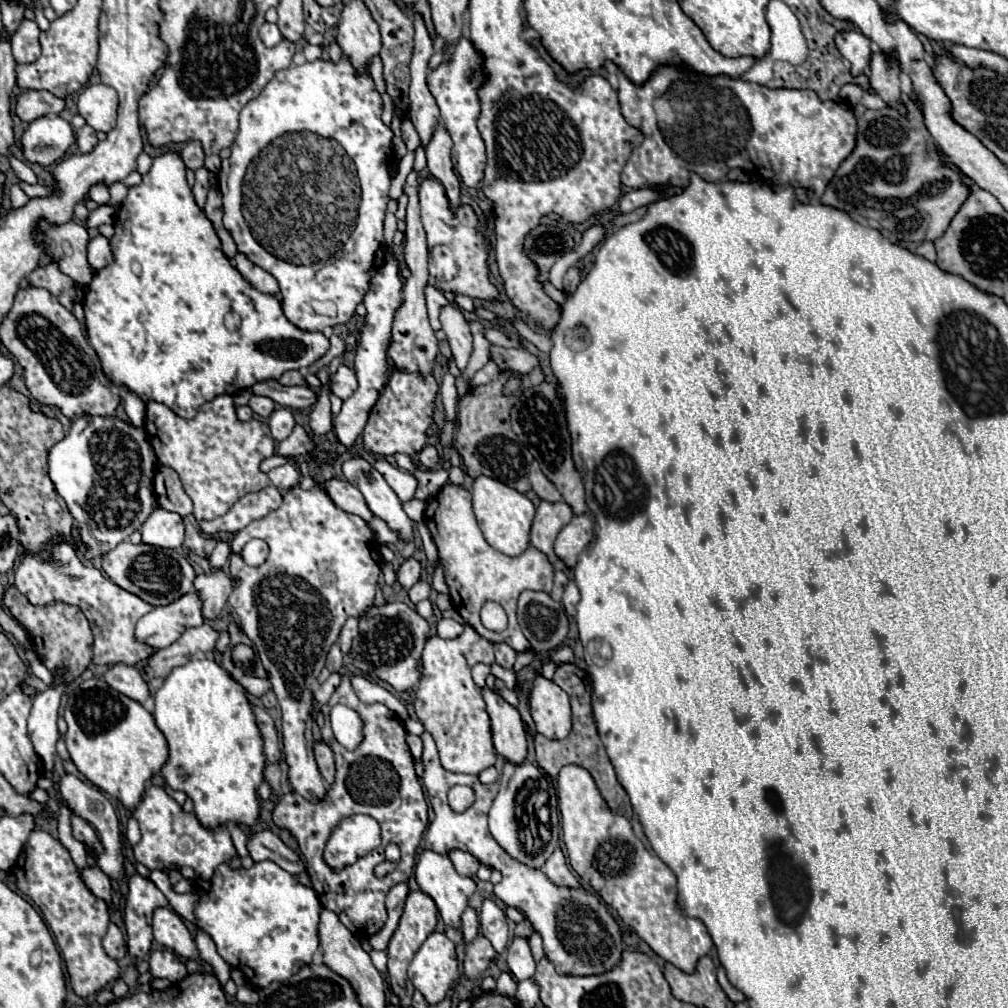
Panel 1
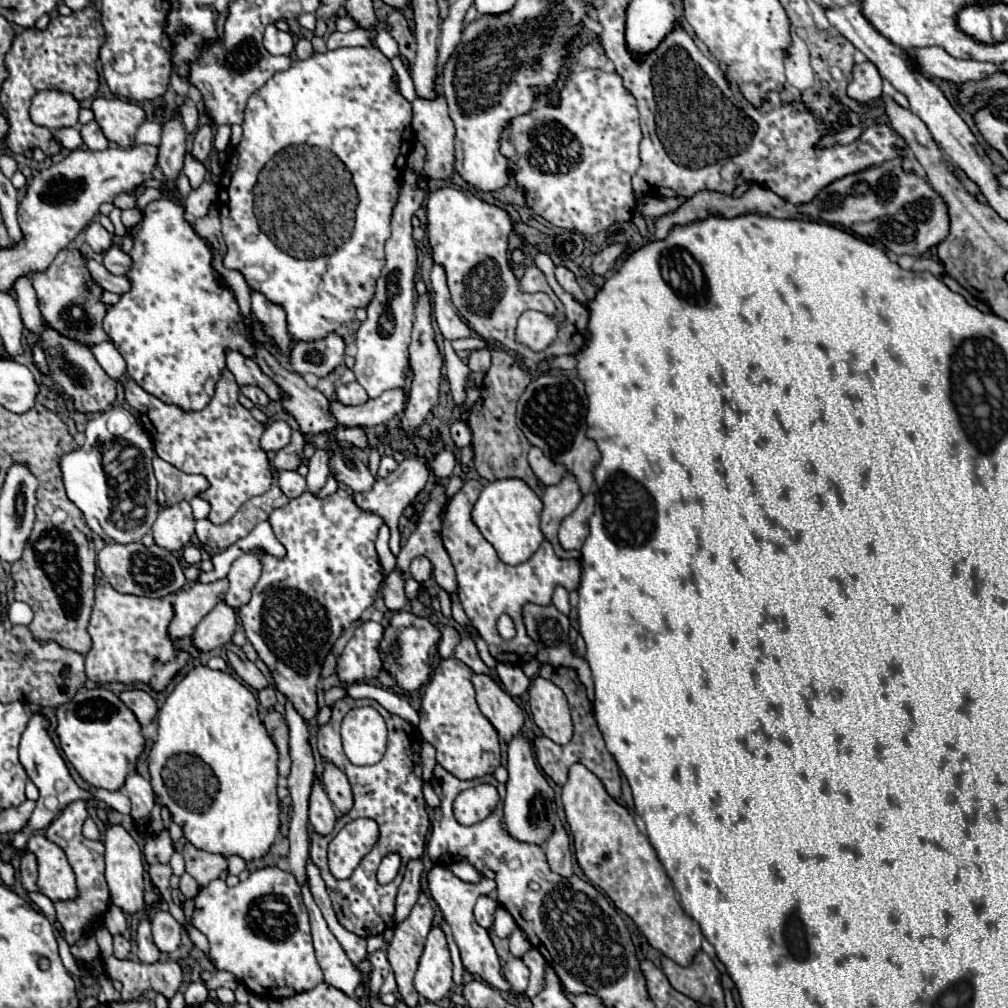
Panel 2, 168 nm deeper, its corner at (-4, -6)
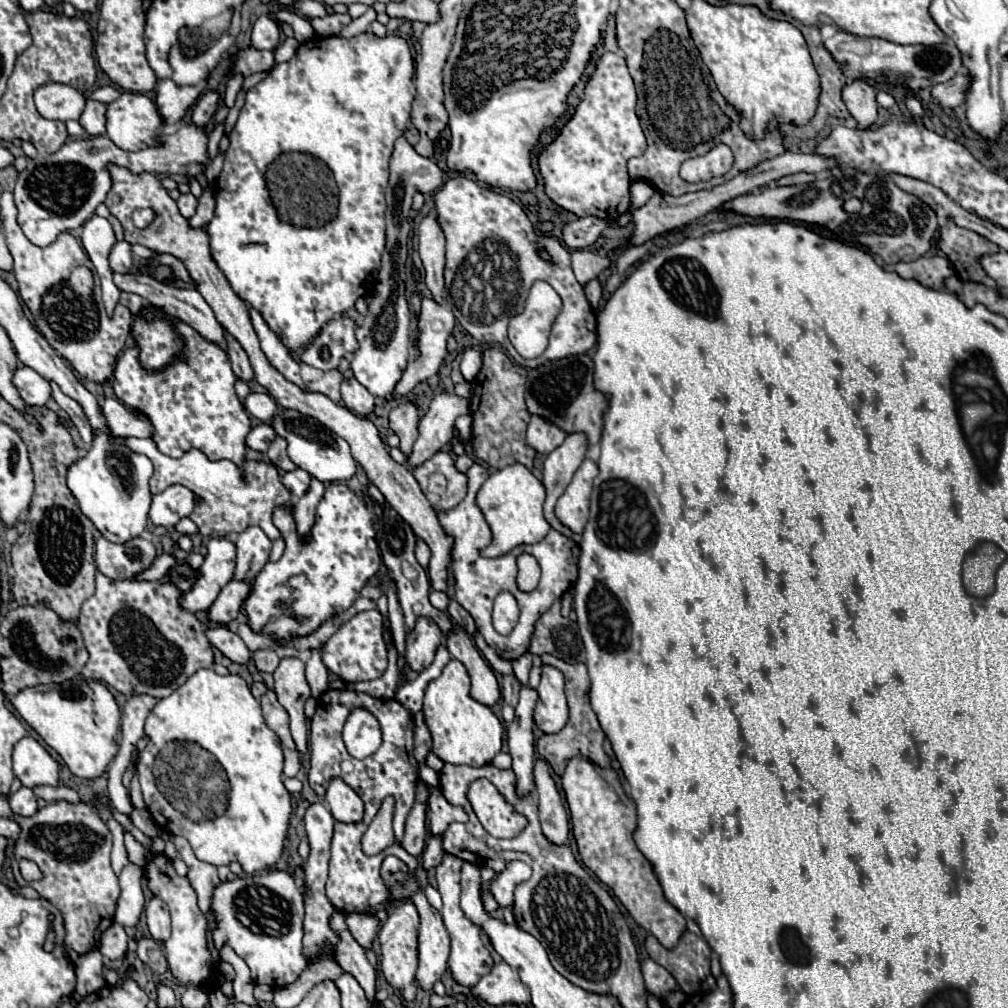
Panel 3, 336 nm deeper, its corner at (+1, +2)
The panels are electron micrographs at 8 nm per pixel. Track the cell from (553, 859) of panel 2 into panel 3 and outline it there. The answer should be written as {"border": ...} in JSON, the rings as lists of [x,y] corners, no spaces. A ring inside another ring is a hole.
{"border":[[[546,760],[534,762],[534,786],[538,794],[540,822],[544,836],[554,844],[564,844],[568,840],[568,814],[558,794],[558,788],[550,776],[550,766]]]}

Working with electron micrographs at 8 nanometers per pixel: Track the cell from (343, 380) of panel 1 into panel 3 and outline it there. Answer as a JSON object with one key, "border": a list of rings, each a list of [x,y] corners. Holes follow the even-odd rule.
{"border":[[[356,378],[342,382],[342,402],[356,416],[370,416],[376,408],[376,398]]]}

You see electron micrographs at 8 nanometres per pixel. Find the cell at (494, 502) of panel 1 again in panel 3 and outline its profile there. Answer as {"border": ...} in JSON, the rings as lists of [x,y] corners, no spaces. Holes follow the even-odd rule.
{"border":[[[512,464],[490,474],[490,478],[482,484],[476,496],[476,504],[480,506],[494,534],[494,542],[482,552],[482,556],[494,558],[494,556],[510,552],[518,544],[540,542],[550,530],[550,524],[544,520],[544,514],[542,514],[544,498],[546,498],[544,484],[522,464]]]}

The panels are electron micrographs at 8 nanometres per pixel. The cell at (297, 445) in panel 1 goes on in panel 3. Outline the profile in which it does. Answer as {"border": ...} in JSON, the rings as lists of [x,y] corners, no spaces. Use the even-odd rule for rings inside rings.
{"border":[[[276,438],[276,440],[270,444],[268,458],[270,458],[270,462],[272,462],[274,466],[278,466],[278,468],[282,468],[282,470],[286,470],[286,472],[290,472],[290,470],[296,468],[296,464],[294,464],[294,462],[288,458],[288,454],[286,454],[286,440],[284,440],[284,438]]]}

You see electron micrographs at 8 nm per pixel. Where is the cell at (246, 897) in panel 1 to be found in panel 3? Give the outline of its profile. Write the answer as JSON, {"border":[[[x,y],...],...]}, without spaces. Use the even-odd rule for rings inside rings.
{"border":[[[270,870],[250,878],[222,882],[212,894],[212,910],[218,920],[216,930],[212,932],[216,948],[230,944],[248,964],[254,984],[284,988],[296,982],[300,972],[308,966],[308,960],[302,954],[304,900],[288,872]]]}

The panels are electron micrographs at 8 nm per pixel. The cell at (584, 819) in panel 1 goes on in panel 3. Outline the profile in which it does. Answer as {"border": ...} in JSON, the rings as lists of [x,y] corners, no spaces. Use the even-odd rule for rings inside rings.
{"border":[[[576,756],[568,762],[562,776],[562,786],[566,792],[572,832],[578,844],[582,862],[606,884],[612,888],[614,896],[624,904],[630,916],[648,932],[652,932],[662,946],[674,948],[686,930],[684,916],[666,902],[664,892],[652,872],[650,862],[636,848],[632,832],[636,830],[636,806],[634,802],[624,802],[620,794],[622,788],[616,786],[616,780],[610,780],[608,774],[600,776],[596,766],[584,758]]]}

